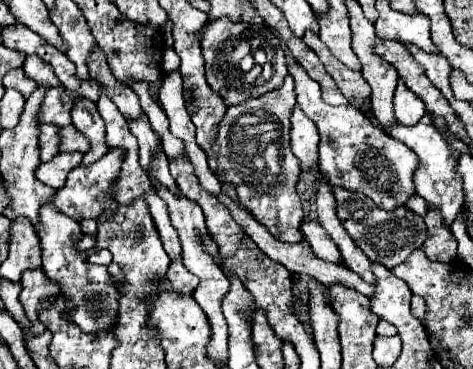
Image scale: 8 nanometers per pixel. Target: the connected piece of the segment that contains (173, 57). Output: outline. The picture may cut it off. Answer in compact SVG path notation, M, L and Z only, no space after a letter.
M168 48L168 50L164 52L164 58L162 58L162 70L164 70L164 72L172 72L172 70L176 70L176 68L180 68L180 64L178 64L178 54L176 54L172 48Z

